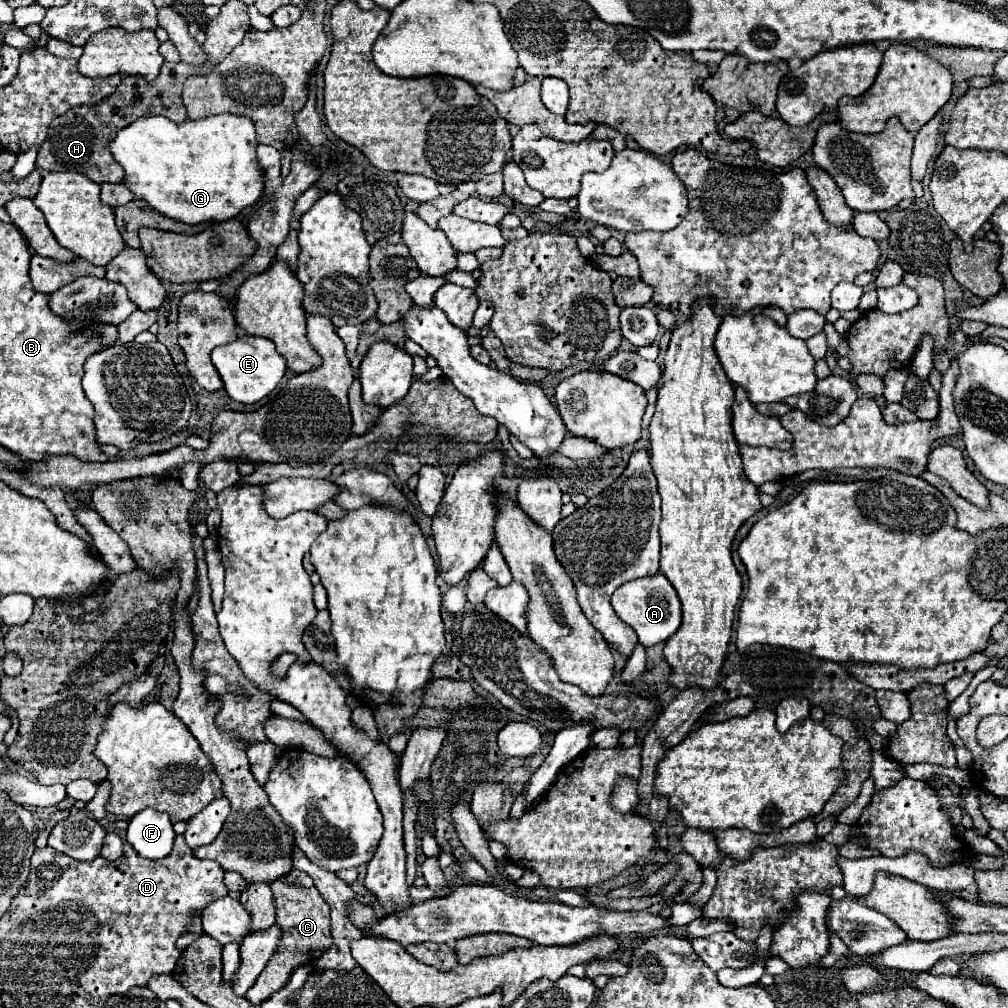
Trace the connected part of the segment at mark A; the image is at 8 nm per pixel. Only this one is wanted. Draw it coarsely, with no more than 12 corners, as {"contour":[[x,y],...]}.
{"contour":[[662,572],[622,584],[612,608],[644,646],[680,628],[680,598]]}

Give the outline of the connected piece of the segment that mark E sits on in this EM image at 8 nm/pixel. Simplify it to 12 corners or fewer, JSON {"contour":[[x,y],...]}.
{"contour":[[268,338],[212,350],[228,396],[254,404],[286,374]]}

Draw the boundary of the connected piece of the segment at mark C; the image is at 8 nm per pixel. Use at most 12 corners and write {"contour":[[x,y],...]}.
{"contour":[[274,880],[282,940],[246,994],[260,1006],[332,944],[314,886]]}

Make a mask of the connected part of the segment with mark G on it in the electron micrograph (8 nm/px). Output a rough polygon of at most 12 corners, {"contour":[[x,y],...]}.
{"contour":[[144,116],[108,144],[134,198],[224,222],[264,194],[254,124]]}

